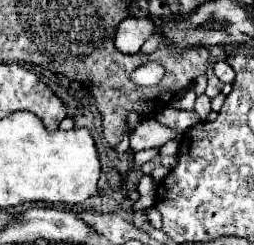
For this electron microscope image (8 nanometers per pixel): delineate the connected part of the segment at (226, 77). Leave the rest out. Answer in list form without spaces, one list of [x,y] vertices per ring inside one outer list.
[[[225,60],[216,61],[216,65],[214,65],[214,75],[216,75],[220,81],[224,81],[224,83],[232,83],[232,81],[234,81],[234,69],[232,69],[232,65]]]

